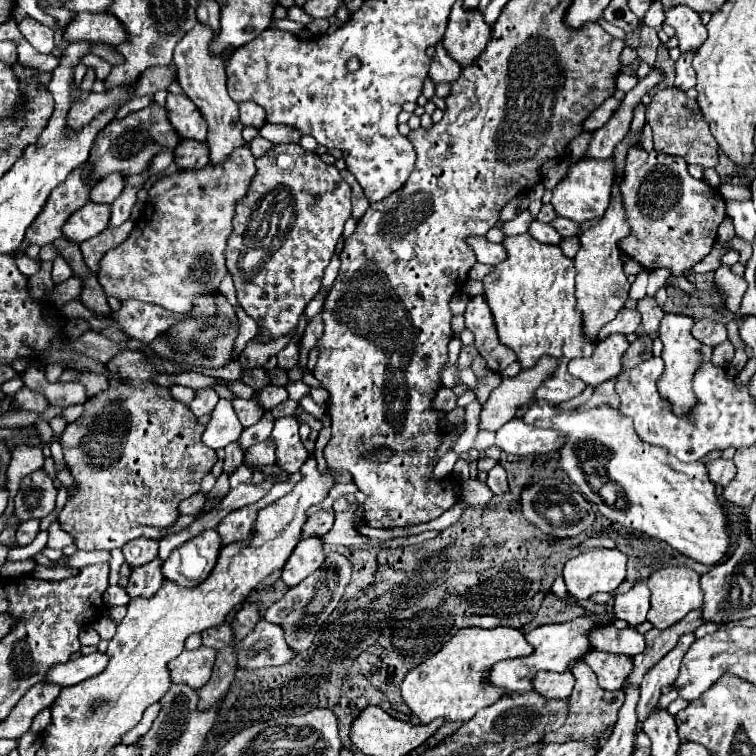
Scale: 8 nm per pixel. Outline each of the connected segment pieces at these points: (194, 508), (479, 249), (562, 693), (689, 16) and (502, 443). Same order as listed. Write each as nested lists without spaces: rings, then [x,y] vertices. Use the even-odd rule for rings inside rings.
[[[197,493],[197,495],[185,499],[185,501],[179,505],[179,513],[181,513],[181,515],[195,515],[195,513],[201,511],[203,503],[205,503],[205,497]]]
[[[467,237],[467,245],[471,245],[471,249],[477,255],[479,263],[485,265],[497,265],[499,261],[503,261],[507,257],[505,249],[501,243],[491,243],[487,241],[487,237]]]
[[[539,671],[535,675],[535,691],[539,691],[547,699],[567,699],[573,689],[573,675],[569,671],[553,673],[553,671]]]
[[[683,5],[667,9],[665,23],[675,29],[681,51],[699,49],[703,45],[703,41],[707,39],[707,29],[705,29],[701,17],[693,9],[687,9]]]
[[[511,419],[497,431],[495,445],[505,453],[535,455],[535,453],[557,451],[559,445],[565,443],[563,439],[565,437],[557,431],[537,429],[537,427],[525,425],[521,419]]]

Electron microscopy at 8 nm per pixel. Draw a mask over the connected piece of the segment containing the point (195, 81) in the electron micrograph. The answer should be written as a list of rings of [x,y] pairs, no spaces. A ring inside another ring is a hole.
[[[197,23],[175,47],[175,55],[173,61],[177,65],[177,77],[179,77],[179,85],[185,91],[185,95],[199,107],[199,111],[203,113],[207,125],[209,125],[209,133],[207,133],[207,143],[211,147],[209,159],[211,163],[221,163],[223,159],[229,157],[229,153],[235,147],[243,145],[243,137],[241,137],[241,129],[243,123],[239,121],[239,109],[237,103],[227,95],[227,75],[225,75],[225,63],[219,57],[211,57],[211,41],[213,41],[213,33],[207,25]]]

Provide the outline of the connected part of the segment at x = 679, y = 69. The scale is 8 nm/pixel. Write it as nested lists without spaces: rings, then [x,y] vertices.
[[[681,53],[681,57],[675,61],[675,87],[681,91],[687,91],[695,85],[695,71],[691,67],[695,53]]]

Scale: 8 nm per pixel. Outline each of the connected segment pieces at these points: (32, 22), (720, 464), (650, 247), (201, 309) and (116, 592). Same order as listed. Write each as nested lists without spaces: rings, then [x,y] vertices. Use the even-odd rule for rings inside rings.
[[[25,17],[21,23],[19,23],[19,31],[23,33],[23,37],[39,51],[39,53],[45,53],[49,55],[55,47],[53,43],[53,29],[39,23],[37,19],[33,17]]]
[[[731,459],[709,461],[707,471],[709,471],[709,479],[713,481],[713,485],[721,485],[721,487],[725,487],[735,477],[735,465]]]
[[[633,145],[627,151],[625,177],[619,189],[623,193],[623,209],[627,213],[631,233],[627,235],[627,239],[619,241],[618,247],[645,269],[667,267],[673,275],[683,275],[687,269],[691,269],[695,263],[711,253],[717,239],[717,227],[727,217],[725,201],[717,189],[709,187],[703,179],[695,179],[689,175],[687,161],[683,161],[681,157],[669,157],[667,153],[659,153],[657,149],[635,149]]]
[[[205,295],[195,299],[195,307],[189,315],[213,315],[215,313],[215,297],[213,295]]]
[[[111,585],[105,593],[105,603],[111,607],[111,605],[127,605],[129,603],[129,597],[127,597],[127,591],[121,587],[121,585]]]

